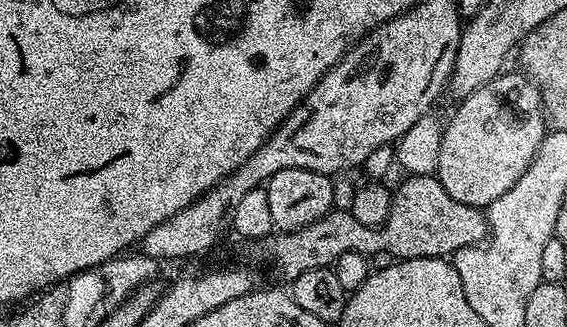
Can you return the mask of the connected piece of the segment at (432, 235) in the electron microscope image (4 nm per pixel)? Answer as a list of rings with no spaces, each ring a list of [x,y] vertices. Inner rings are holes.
[[[408,176],[407,181],[394,190],[389,219],[379,228],[365,227],[357,223],[350,211],[326,213],[317,223],[301,227],[292,233],[276,232],[270,238],[271,265],[287,283],[295,281],[305,271],[317,271],[334,266],[339,256],[346,252],[370,255],[389,252],[395,259],[421,259],[422,257],[450,258],[458,249],[478,245],[488,236],[487,219],[483,209],[457,203],[445,187],[441,187],[438,176]]]

